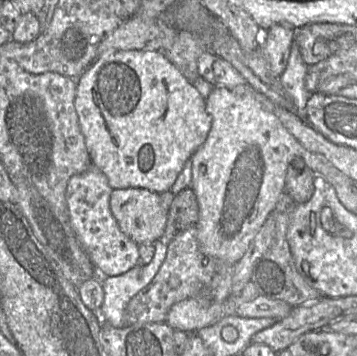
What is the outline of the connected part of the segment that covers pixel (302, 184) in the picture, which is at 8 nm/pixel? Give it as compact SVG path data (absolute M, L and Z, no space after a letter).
M295 158L288 167L285 191L297 204L310 200L315 191L315 173L303 158Z

